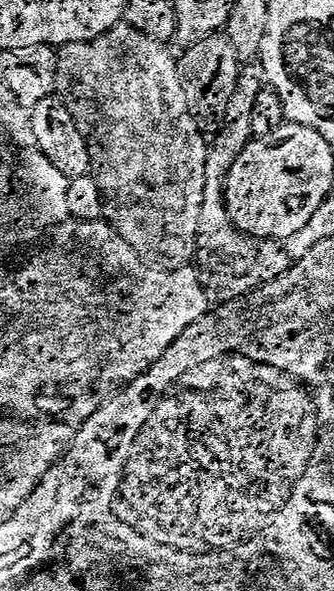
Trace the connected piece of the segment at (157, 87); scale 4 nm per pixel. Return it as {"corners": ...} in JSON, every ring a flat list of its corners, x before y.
{"corners":[[124,22,110,24,90,39,64,45,60,53,59,95,71,106,83,138,87,138,93,171,99,186,103,186,103,198,107,198,108,223,153,268,186,267,197,245,201,214,206,207,205,176,210,171,205,160,207,144,187,110,174,53,162,41,147,38,147,34,139,34]]}

